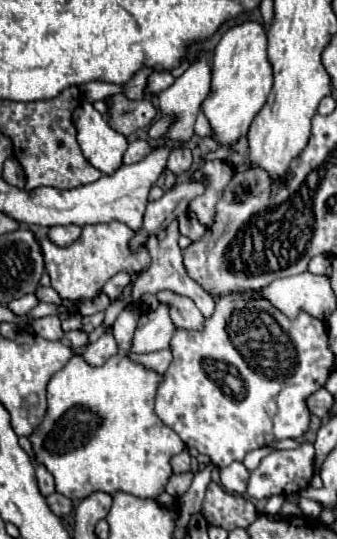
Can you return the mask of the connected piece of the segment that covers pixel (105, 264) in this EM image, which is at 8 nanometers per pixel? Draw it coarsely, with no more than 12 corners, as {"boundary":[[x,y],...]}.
{"boundary":[[117,220],[85,226],[69,248],[41,238],[61,298],[95,298],[117,272],[149,268]]}

